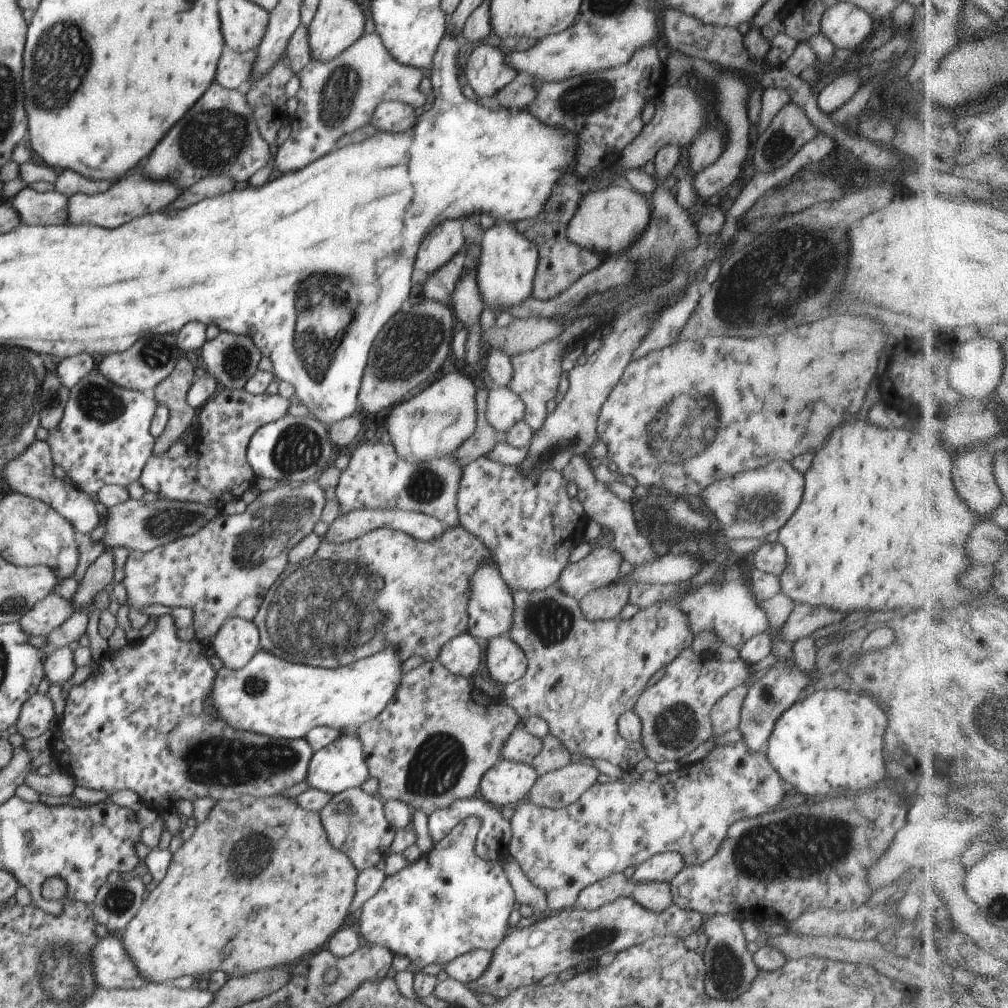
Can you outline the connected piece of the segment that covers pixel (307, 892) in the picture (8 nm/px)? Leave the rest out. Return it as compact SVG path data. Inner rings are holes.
M280 793L259 798L245 795L237 800L219 799L206 820L195 827L192 837L172 855L162 881L122 931L122 944L132 964L148 983L171 984L185 975L198 977L216 971L228 976L248 975L254 970L293 964L300 962L305 954L313 955L342 928L356 895L359 872L346 854L331 846L319 812L308 812L296 804L296 799L285 798ZM246 834L254 836L242 840ZM264 866L266 876L270 876L266 884L262 880L258 884L242 884L242 880L230 884L230 870L238 876L248 876L262 872Z

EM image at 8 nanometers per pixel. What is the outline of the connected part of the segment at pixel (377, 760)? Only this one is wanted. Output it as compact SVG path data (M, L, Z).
M428 660L420 664L418 668L410 670L410 672L402 678L402 684L400 684L400 688L398 688L394 700L391 701L369 725L366 726L362 724L362 726L357 729L356 734L362 744L362 754L369 769L369 777L378 780L377 795L385 801L404 802L411 809L420 810L429 816L432 812L438 811L440 808L447 808L450 804L454 803L454 800L473 798L479 793L482 776L485 776L486 772L489 772L490 768L493 768L496 762L501 759L500 750L502 750L502 746L506 744L508 736L512 734L521 719L520 714L516 713L514 708L510 708L510 706L498 702L496 697L488 698L484 692L475 688L466 678L450 674L437 660Z

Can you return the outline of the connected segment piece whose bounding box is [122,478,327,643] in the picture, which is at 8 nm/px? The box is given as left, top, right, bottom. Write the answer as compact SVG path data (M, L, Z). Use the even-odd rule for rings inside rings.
M314 478L298 488L292 488L286 481L281 481L274 488L261 492L242 514L225 516L220 513L193 536L174 540L149 552L130 551L123 567L122 580L128 596L127 604L139 611L153 604L168 608L192 608L195 639L200 643L205 638L213 639L222 624L230 618L253 621L270 588L287 568L292 548L313 533L314 527L321 520L326 502L324 488Z

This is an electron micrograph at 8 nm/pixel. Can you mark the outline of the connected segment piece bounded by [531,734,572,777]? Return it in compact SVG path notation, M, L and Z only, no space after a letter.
M548 734L541 739L542 750L534 758L531 766L534 766L538 777L544 776L546 772L554 772L571 764L570 752L562 746L560 740Z

